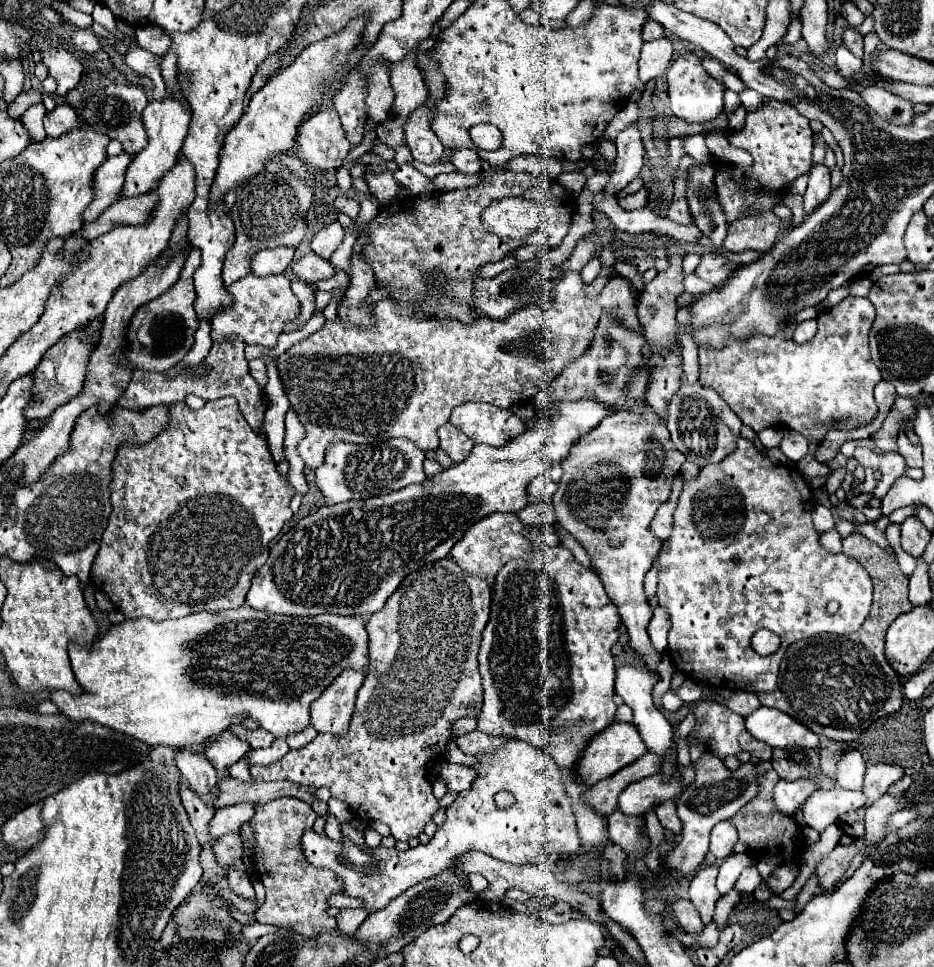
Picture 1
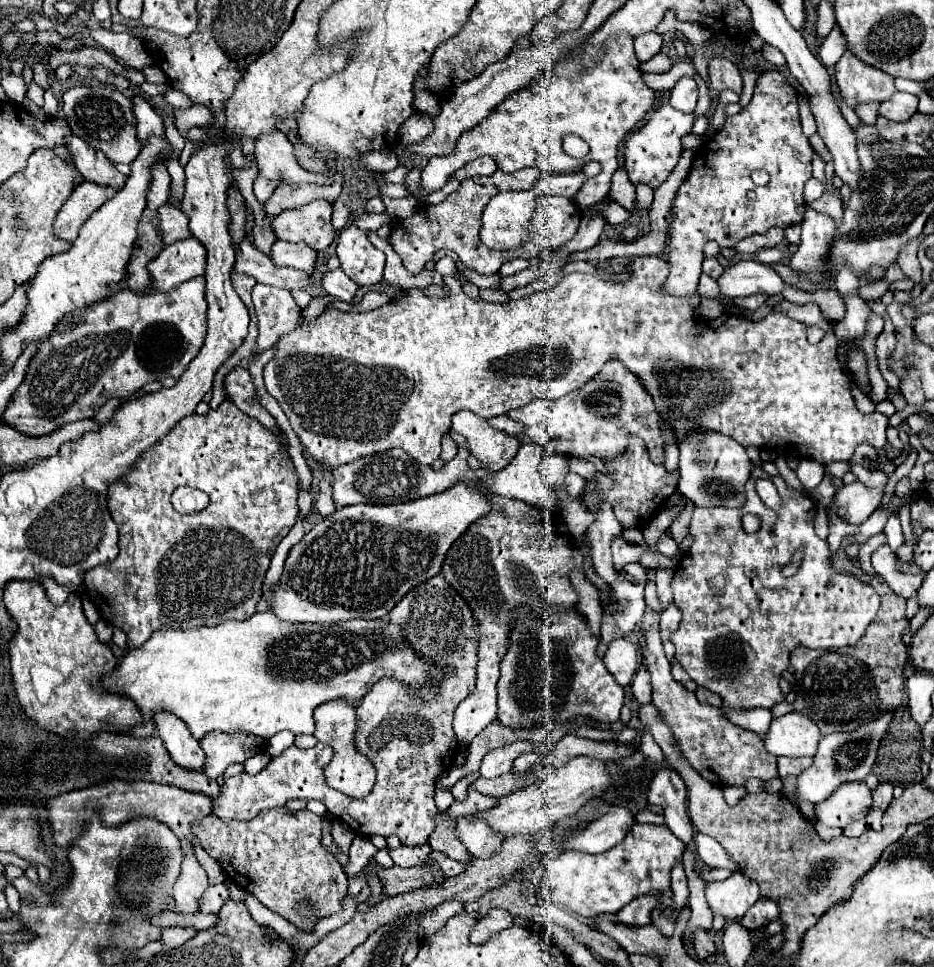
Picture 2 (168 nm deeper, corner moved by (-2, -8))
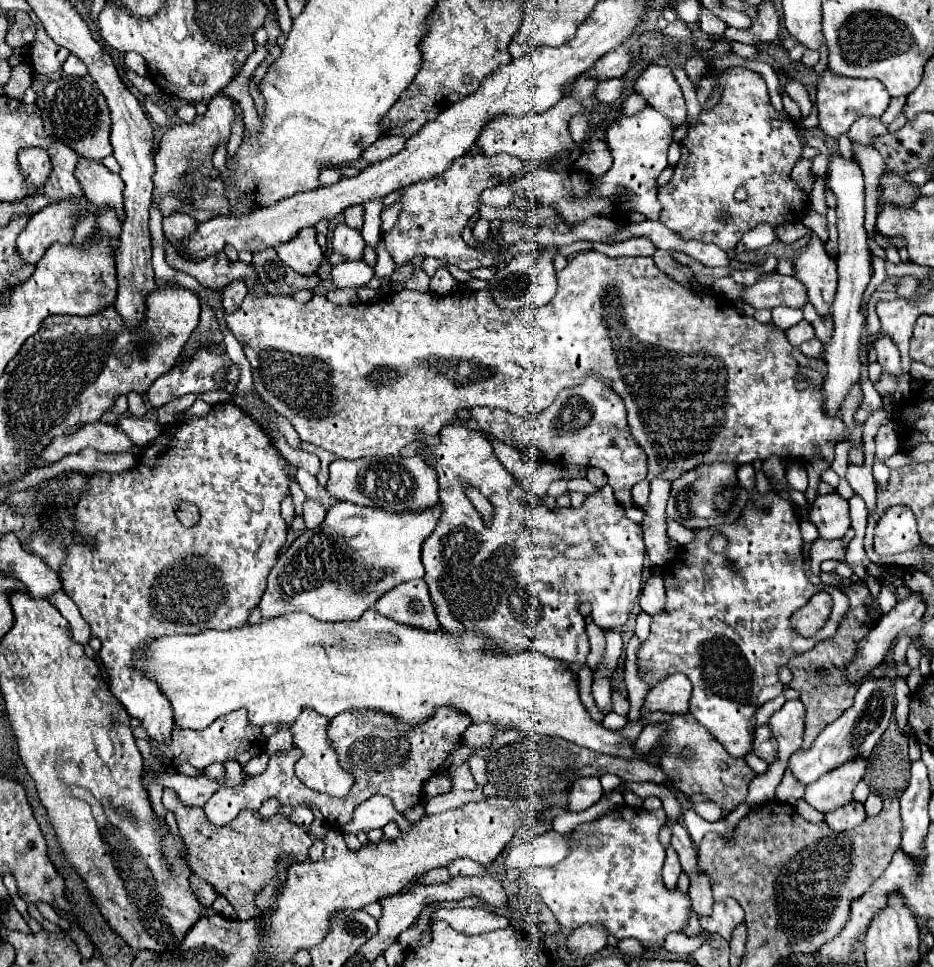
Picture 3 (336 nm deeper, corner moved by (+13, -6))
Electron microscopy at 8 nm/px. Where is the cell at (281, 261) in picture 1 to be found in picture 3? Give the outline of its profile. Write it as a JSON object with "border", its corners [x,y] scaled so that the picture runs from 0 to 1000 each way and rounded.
{"border":[[[330,235],[323,237],[317,249],[308,249],[308,253],[300,253],[296,257],[300,270],[315,278],[321,284],[336,284],[347,270],[343,253],[338,251],[338,237]]]}

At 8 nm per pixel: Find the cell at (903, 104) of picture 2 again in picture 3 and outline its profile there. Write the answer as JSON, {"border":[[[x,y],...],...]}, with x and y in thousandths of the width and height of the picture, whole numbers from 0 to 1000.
{"border":[[[921,121],[908,135],[908,142],[912,148],[923,148],[923,150],[936,150],[936,144],[946,140],[949,131],[942,127],[942,123],[934,121]]]}

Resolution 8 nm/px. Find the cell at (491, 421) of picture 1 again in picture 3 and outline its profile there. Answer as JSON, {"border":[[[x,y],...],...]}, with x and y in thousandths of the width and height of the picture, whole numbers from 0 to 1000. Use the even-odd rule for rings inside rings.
{"border":[[[486,435],[475,440],[467,462],[450,462],[450,473],[454,477],[463,475],[469,489],[473,531],[467,547],[452,564],[452,582],[456,586],[454,601],[471,646],[484,655],[514,650],[544,673],[572,671],[589,681],[625,688],[632,667],[619,626],[625,622],[634,626],[634,642],[642,650],[660,650],[677,636],[687,609],[687,590],[692,580],[687,547],[681,539],[668,533],[668,524],[660,520],[655,504],[642,504],[638,510],[630,512],[625,522],[619,526],[589,526],[582,516],[561,508],[552,499],[552,495],[529,471],[527,460],[516,454],[512,446],[495,442]],[[497,499],[510,504],[527,520],[529,531],[525,543],[518,541],[516,533],[499,514]]]}

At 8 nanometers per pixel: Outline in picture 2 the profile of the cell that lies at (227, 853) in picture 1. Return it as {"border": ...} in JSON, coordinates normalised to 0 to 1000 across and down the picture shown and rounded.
{"border":[[[121,806],[121,808],[106,810],[106,812],[87,816],[87,818],[76,818],[76,820],[61,822],[59,826],[55,826],[48,832],[48,837],[50,837],[55,861],[59,866],[59,874],[67,876],[67,878],[72,878],[76,874],[76,870],[85,863],[87,851],[95,847],[100,837],[106,837],[108,849],[115,855],[130,853],[130,851],[134,851],[134,849],[138,849],[147,843],[162,843],[162,845],[179,851],[183,857],[187,857],[187,861],[194,868],[200,868],[204,872],[207,882],[209,882],[211,890],[217,895],[217,899],[222,901],[222,907],[224,907],[226,915],[234,915],[243,909],[243,905],[239,905],[237,895],[217,880],[211,863],[204,859],[204,851],[219,847],[228,837],[228,828],[217,824],[217,822],[209,822],[209,820],[202,820],[202,818],[196,818],[196,816],[190,816],[190,814],[183,814],[183,812],[168,812],[168,810],[160,810],[160,808],[134,810],[134,808]]]}

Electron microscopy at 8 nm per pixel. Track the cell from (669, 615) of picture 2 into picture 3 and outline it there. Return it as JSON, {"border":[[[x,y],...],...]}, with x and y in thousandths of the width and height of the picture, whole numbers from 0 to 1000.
{"border":[[[704,593],[694,595],[694,599],[687,607],[687,613],[685,613],[685,622],[683,622],[687,632],[694,636],[707,634],[707,630],[711,628],[711,617],[713,617],[713,611],[711,611],[709,595],[704,595]]]}

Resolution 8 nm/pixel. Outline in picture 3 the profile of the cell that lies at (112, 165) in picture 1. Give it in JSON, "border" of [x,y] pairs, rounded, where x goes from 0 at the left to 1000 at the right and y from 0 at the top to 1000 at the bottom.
{"border":[[[62,208],[34,222],[17,247],[17,260],[28,272],[39,274],[58,251],[73,253],[84,222],[94,218],[94,208]]]}

